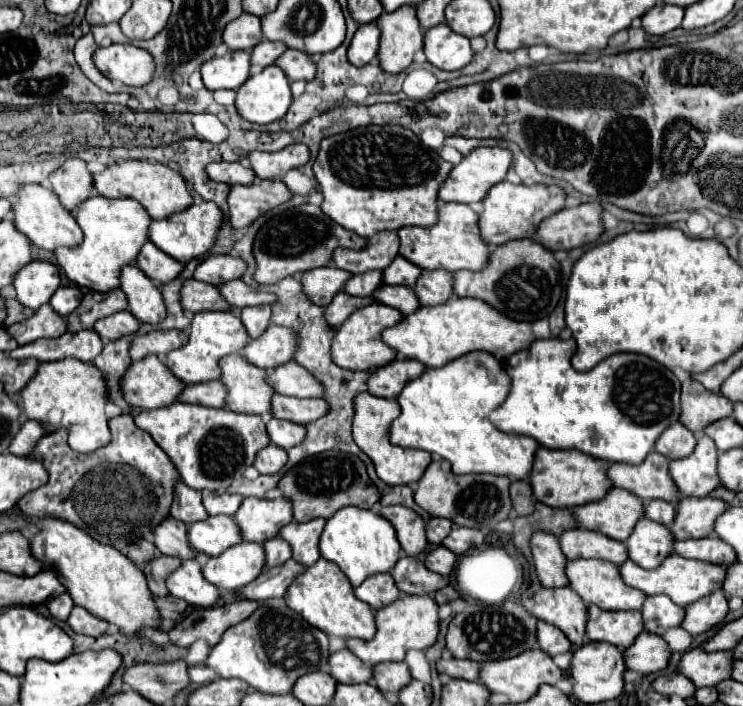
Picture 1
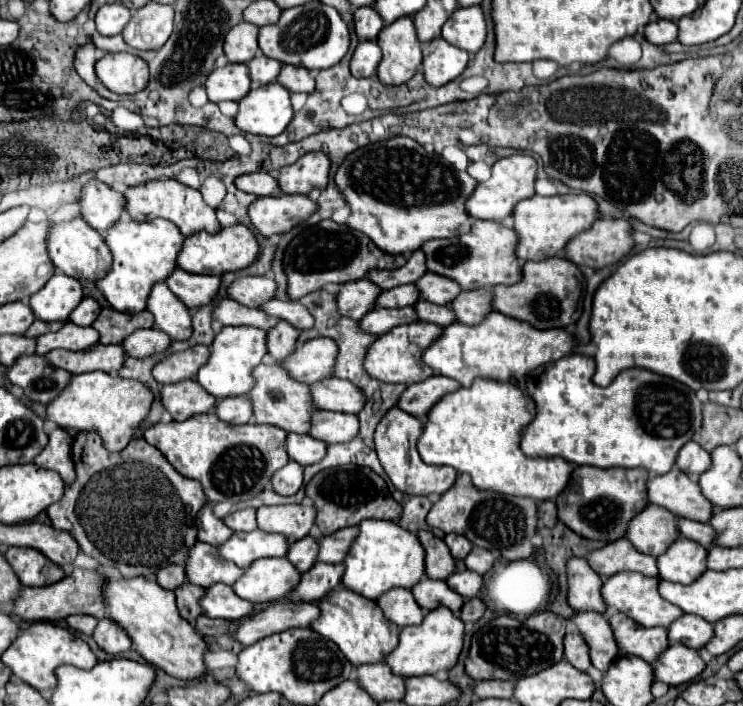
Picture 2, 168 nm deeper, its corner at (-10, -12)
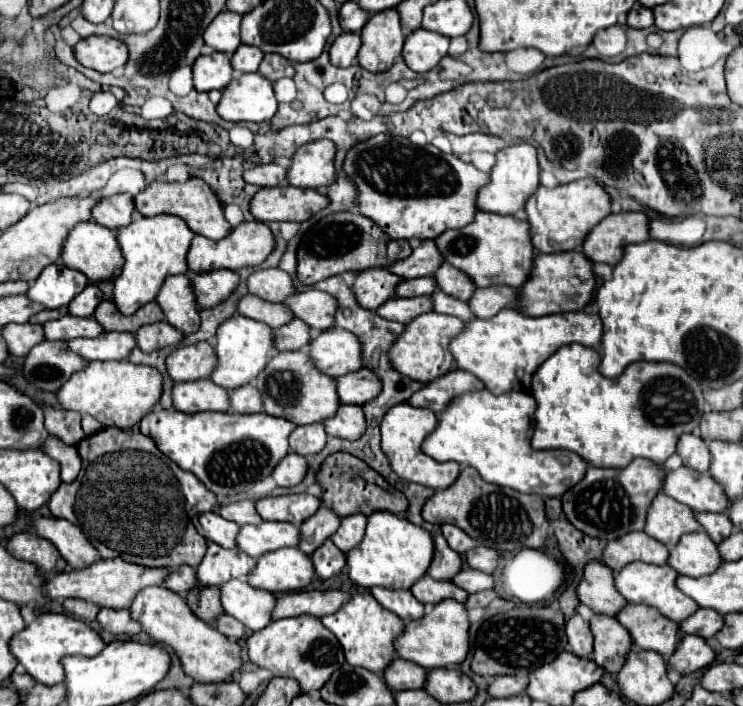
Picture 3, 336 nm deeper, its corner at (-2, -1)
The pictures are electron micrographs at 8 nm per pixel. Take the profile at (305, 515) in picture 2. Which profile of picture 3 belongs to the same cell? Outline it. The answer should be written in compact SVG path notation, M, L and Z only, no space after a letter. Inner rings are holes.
M308 493L264 497L256 503L256 509L264 521L288 521L292 525L302 525L320 509L322 501Z

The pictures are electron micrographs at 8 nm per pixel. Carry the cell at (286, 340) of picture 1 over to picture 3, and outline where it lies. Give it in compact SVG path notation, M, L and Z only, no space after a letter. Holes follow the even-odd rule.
M340 327L322 331L316 339L312 339L310 357L316 367L330 377L342 377L364 367L360 339Z

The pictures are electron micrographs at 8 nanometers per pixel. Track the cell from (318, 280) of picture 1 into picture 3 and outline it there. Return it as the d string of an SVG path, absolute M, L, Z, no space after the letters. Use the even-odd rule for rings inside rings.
M366 269L358 273L358 281L354 283L356 299L362 307L376 311L388 299L396 297L396 287L400 285L402 277L386 269Z

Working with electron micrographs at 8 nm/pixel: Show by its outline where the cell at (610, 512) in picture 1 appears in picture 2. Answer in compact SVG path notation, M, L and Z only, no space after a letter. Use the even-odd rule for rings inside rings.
M648 504L642 512L638 512L624 534L638 552L648 556L660 556L670 546L670 540L676 540L676 536L676 516L654 504Z

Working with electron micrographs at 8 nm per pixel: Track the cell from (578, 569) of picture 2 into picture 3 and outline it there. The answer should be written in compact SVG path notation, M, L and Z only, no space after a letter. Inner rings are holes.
M592 561L584 569L584 577L578 585L578 599L594 613L616 617L628 601L614 587L614 573L608 565Z

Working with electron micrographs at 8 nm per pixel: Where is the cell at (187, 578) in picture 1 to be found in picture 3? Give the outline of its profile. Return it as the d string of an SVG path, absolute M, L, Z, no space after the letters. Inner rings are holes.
M234 579L222 585L222 605L228 615L242 621L250 631L260 631L272 623L276 595Z

